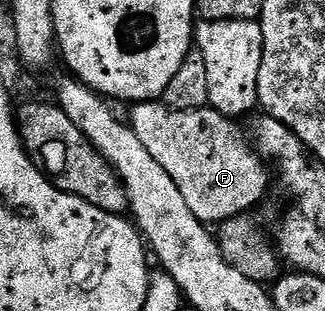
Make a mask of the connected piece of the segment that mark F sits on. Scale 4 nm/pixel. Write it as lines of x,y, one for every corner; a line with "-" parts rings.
160,101
137,102
131,106
131,109
132,111
130,117
128,116
128,121
134,134
140,139
140,143
143,143
144,147
151,152
152,159
154,159
164,171
168,172
172,181
176,183
176,187
179,188
185,203
191,208
192,215
200,219
203,224
213,225
212,223
216,223
216,225
220,225
238,216
243,216
250,211
248,209
256,206
263,199
268,189
267,164
259,157
257,150
249,143
247,136
244,134
243,128
241,131
237,126
239,124
233,118
225,117
222,113
216,112
209,107
204,109
178,110
172,109

